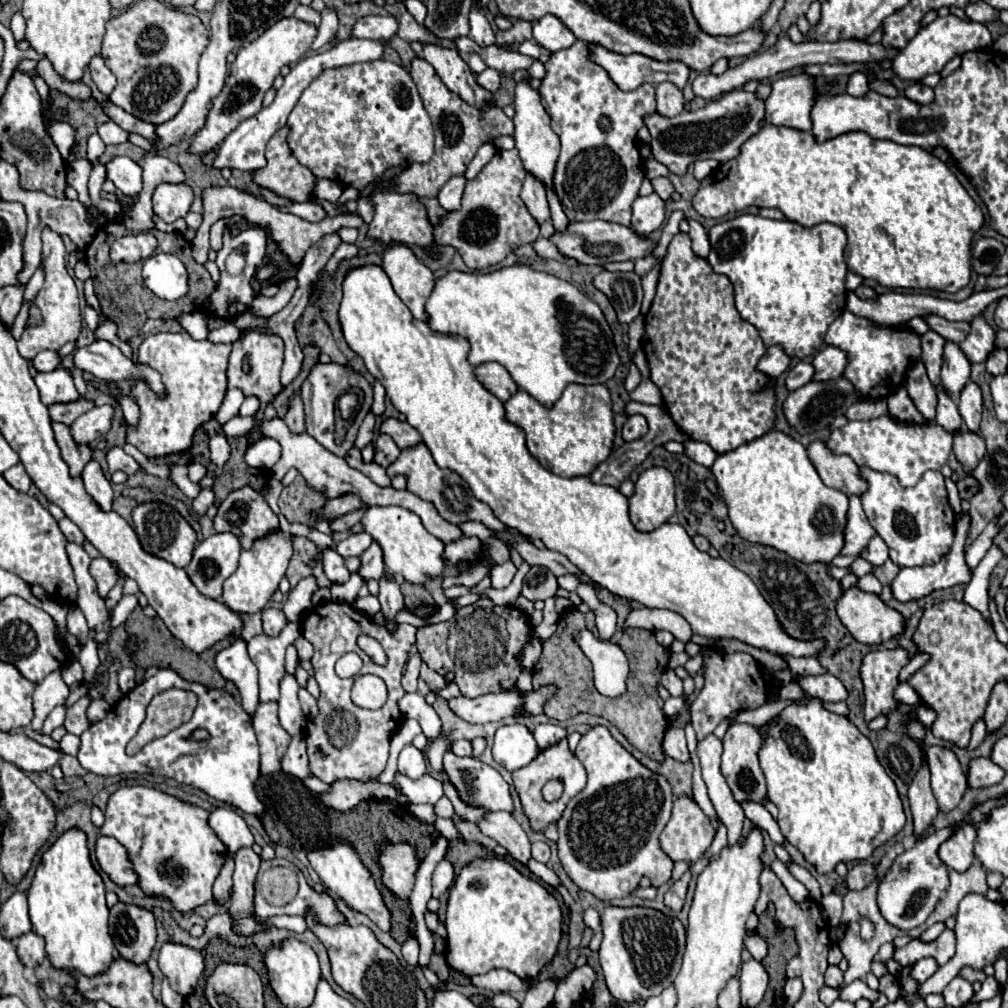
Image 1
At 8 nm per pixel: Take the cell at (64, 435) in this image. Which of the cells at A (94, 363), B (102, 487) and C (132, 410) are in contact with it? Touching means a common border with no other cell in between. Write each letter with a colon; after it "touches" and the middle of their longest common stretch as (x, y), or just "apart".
A: apart
B: touches (85, 464)
C: apart

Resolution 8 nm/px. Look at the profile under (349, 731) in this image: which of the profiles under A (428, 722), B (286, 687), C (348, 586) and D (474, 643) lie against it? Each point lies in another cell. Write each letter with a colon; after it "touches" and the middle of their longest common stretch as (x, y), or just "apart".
A: touches (399, 707)
B: touches (305, 725)
C: touches (342, 602)
D: touches (416, 636)

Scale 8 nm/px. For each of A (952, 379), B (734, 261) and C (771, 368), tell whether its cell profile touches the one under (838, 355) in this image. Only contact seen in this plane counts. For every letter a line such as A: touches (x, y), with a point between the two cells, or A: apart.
A: apart
B: touches (817, 351)
C: apart

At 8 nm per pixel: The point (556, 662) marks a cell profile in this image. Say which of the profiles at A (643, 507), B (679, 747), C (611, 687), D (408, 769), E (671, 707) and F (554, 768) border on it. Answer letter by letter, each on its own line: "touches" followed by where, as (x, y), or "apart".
A: apart
B: touches (661, 744)
C: touches (592, 670)
D: apart
E: touches (663, 711)
F: apart

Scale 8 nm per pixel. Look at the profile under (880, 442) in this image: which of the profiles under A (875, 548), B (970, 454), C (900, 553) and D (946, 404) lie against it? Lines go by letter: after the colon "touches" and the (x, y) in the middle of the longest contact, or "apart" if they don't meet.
A: apart
B: touches (952, 441)
C: touches (896, 476)
D: touches (943, 426)

